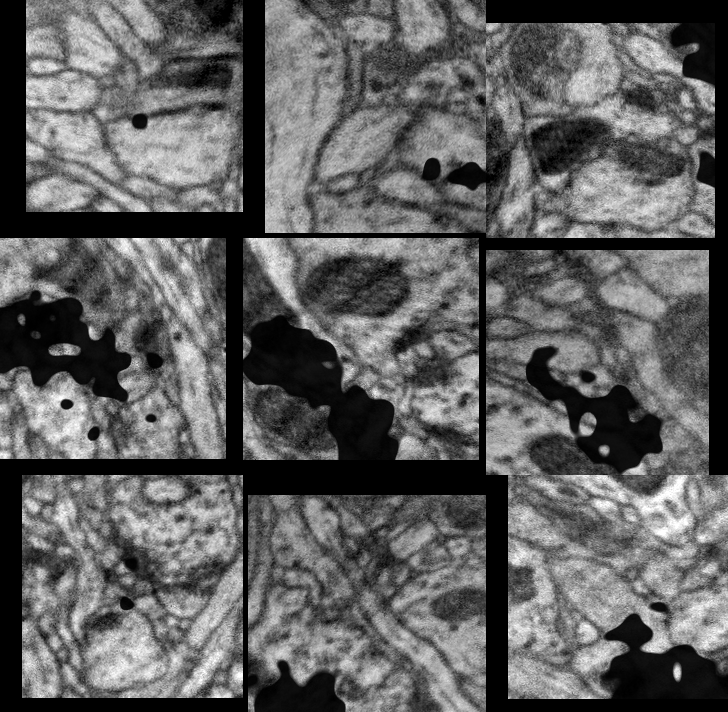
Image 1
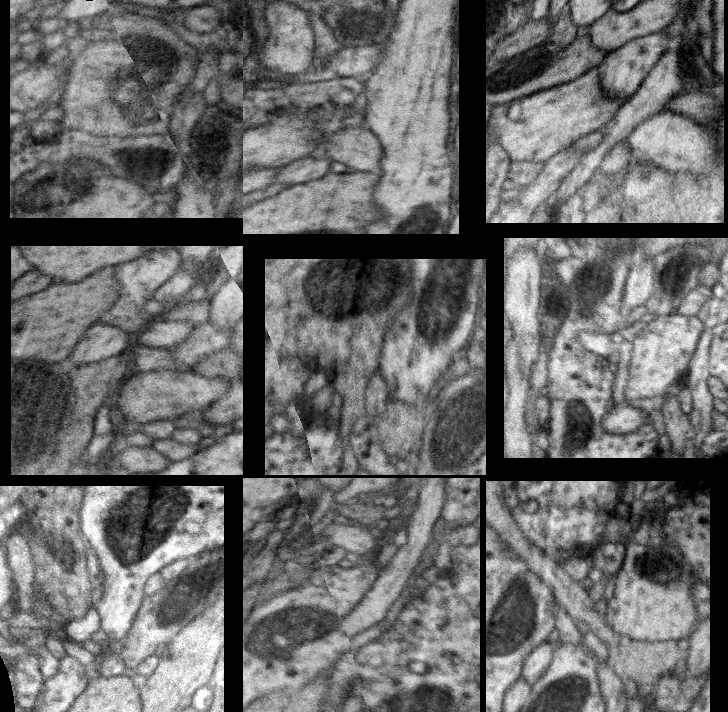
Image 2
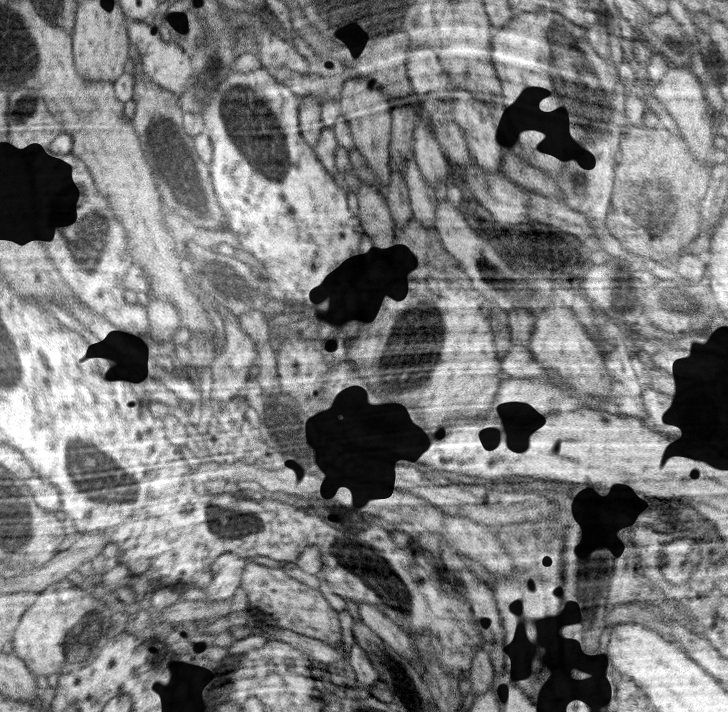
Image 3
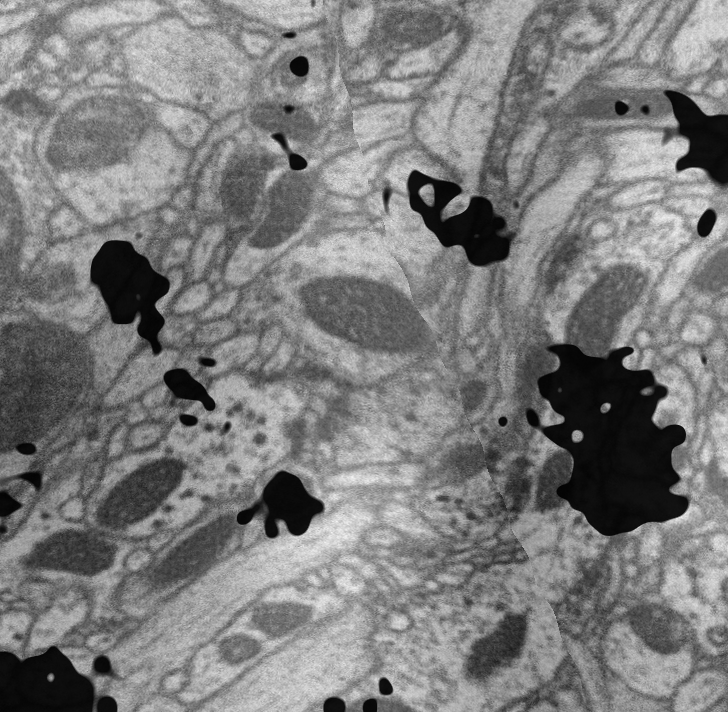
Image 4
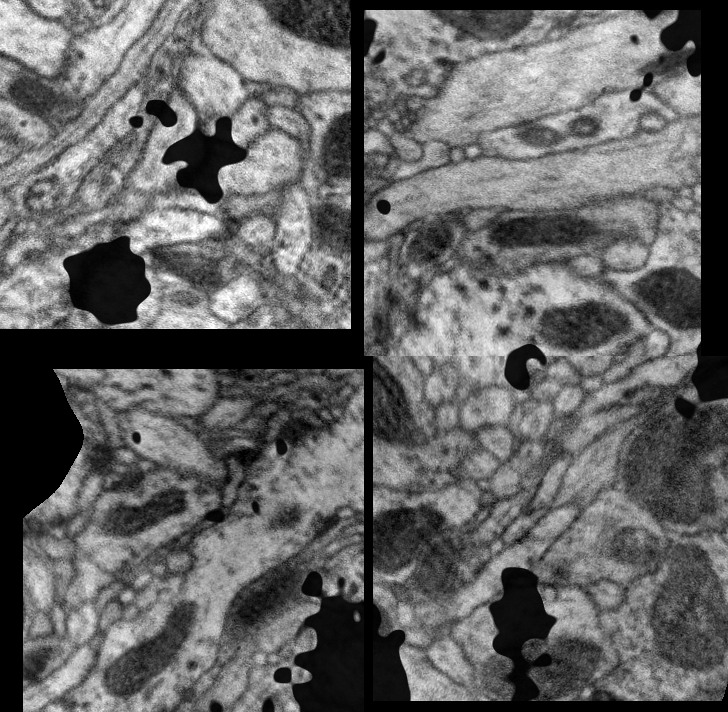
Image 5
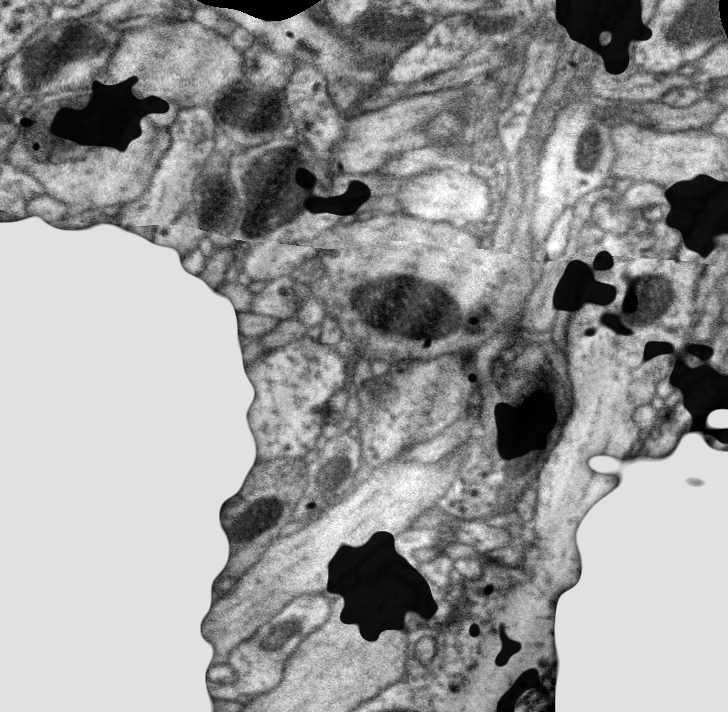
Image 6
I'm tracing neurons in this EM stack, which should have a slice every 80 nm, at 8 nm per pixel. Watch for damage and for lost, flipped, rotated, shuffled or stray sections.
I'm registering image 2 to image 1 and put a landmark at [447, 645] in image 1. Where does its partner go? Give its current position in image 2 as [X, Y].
[318, 658]

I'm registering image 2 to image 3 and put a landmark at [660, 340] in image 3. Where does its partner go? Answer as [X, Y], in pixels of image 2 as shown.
[266, 59]

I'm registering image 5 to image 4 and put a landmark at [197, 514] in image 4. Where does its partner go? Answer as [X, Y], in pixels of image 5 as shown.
[538, 262]

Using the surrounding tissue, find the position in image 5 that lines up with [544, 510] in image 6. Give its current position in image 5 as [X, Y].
[319, 518]

